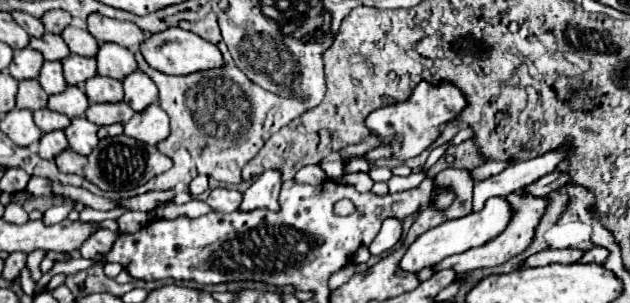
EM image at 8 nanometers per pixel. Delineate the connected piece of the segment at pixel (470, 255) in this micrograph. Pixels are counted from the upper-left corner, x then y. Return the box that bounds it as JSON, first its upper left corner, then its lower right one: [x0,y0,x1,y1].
[434,190,548,274]

